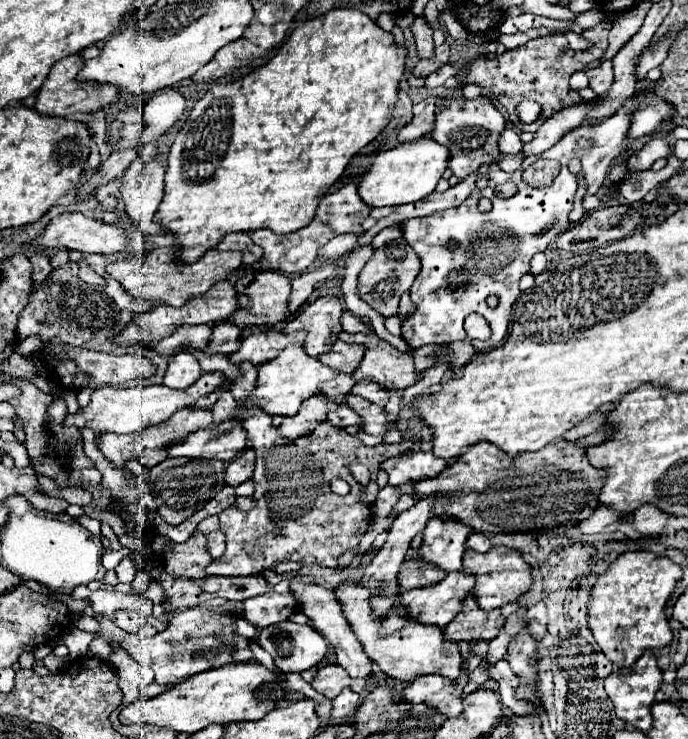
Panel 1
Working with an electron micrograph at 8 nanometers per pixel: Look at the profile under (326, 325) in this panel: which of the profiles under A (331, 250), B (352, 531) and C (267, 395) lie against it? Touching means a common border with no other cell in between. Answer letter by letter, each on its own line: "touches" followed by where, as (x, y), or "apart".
A: apart
B: apart
C: touches (308, 354)

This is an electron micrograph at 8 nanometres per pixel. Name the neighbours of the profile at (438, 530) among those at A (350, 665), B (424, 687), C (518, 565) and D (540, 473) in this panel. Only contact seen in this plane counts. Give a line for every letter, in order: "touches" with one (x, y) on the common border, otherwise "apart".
A: apart
B: apart
C: touches (462, 559)
D: touches (453, 520)

